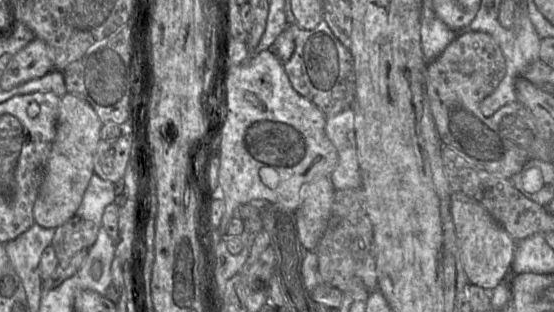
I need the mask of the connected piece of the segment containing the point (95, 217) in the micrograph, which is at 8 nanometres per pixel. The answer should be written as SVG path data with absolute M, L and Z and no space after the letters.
M94 173L85 190L76 215L101 225L105 208L114 203L116 197L114 183L104 180Z

